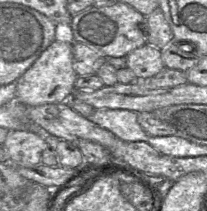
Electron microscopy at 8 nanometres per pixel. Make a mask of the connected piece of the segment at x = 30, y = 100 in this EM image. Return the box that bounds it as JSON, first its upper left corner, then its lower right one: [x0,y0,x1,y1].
[16,40,75,106]

